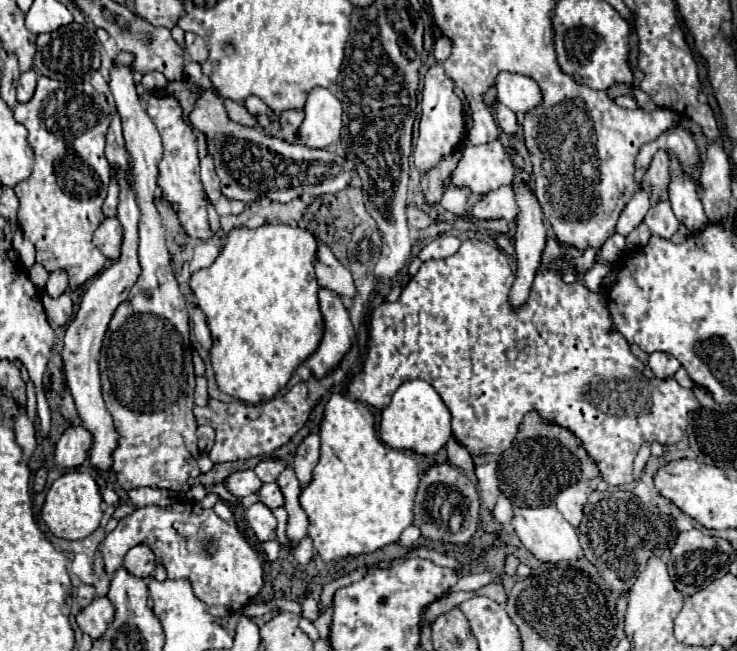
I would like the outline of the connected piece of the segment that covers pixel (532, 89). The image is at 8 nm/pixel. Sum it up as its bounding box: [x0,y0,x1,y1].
[497,72,543,112]

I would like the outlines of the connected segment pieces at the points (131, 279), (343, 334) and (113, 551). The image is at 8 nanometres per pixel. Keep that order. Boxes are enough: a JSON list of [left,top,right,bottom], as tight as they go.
[[63,172,141,470],[305,288,355,378],[101,500,263,612]]

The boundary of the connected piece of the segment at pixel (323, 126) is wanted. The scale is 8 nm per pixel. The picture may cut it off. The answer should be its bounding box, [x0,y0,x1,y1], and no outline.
[299,88,343,148]

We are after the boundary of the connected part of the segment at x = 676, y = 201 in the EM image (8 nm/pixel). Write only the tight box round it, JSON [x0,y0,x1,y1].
[669,178,709,232]

